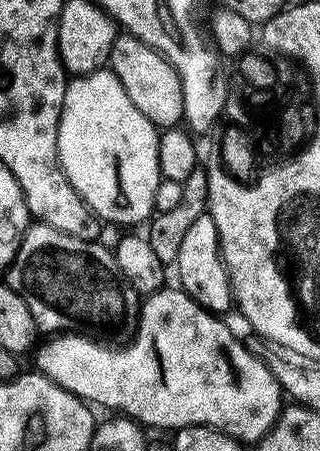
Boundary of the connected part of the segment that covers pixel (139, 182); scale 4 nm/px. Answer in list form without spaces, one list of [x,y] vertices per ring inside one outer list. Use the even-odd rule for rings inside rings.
[[[109,70],[74,76],[66,85],[58,127],[58,161],[68,182],[99,220],[119,226],[149,221],[156,186],[161,182],[158,161],[160,132],[124,94],[120,78]]]

